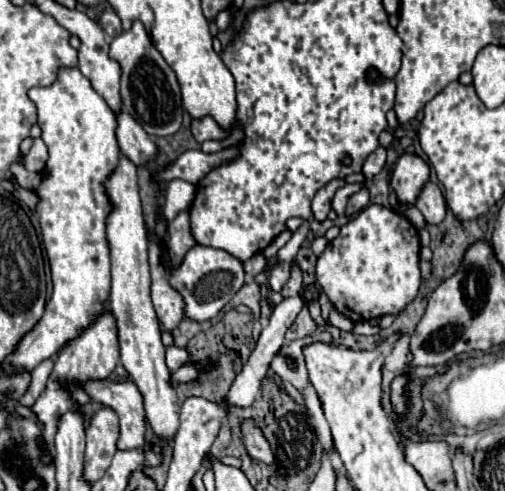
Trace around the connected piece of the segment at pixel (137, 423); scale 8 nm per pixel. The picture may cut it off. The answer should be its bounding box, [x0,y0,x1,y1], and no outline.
[78,378,144,450]

